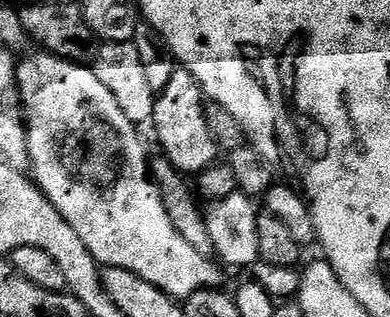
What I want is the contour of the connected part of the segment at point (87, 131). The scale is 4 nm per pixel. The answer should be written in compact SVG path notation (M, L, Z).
M38 51L35 54L35 57L21 58L18 61L18 93L22 96L22 108L26 118L26 134L28 135L32 170L34 169L32 175L42 194L52 203L52 207L56 207L56 211L60 211L60 215L64 215L64 219L68 219L68 223L75 229L76 235L80 235L80 239L84 239L84 244L88 246L88 251L92 251L99 266L124 267L124 271L132 271L136 275L140 275L140 279L148 279L148 283L160 287L160 291L164 291L175 299L191 297L192 294L199 293L202 289L219 288L223 284L221 282L222 273L213 265L215 262L211 258L200 255L200 251L196 251L196 247L189 245L184 239L184 235L180 235L180 231L176 231L176 227L172 225L172 219L168 217L168 211L162 202L162 193L153 179L152 165L148 157L146 161L146 145L142 142L141 135L138 134L139 126L132 119L128 119L128 115L124 115L124 111L120 109L120 103L116 103L116 95L112 95L112 91L108 91L108 87L104 87L104 83L100 83L100 79L96 79L93 68L76 65L72 61L54 57L45 51Z

